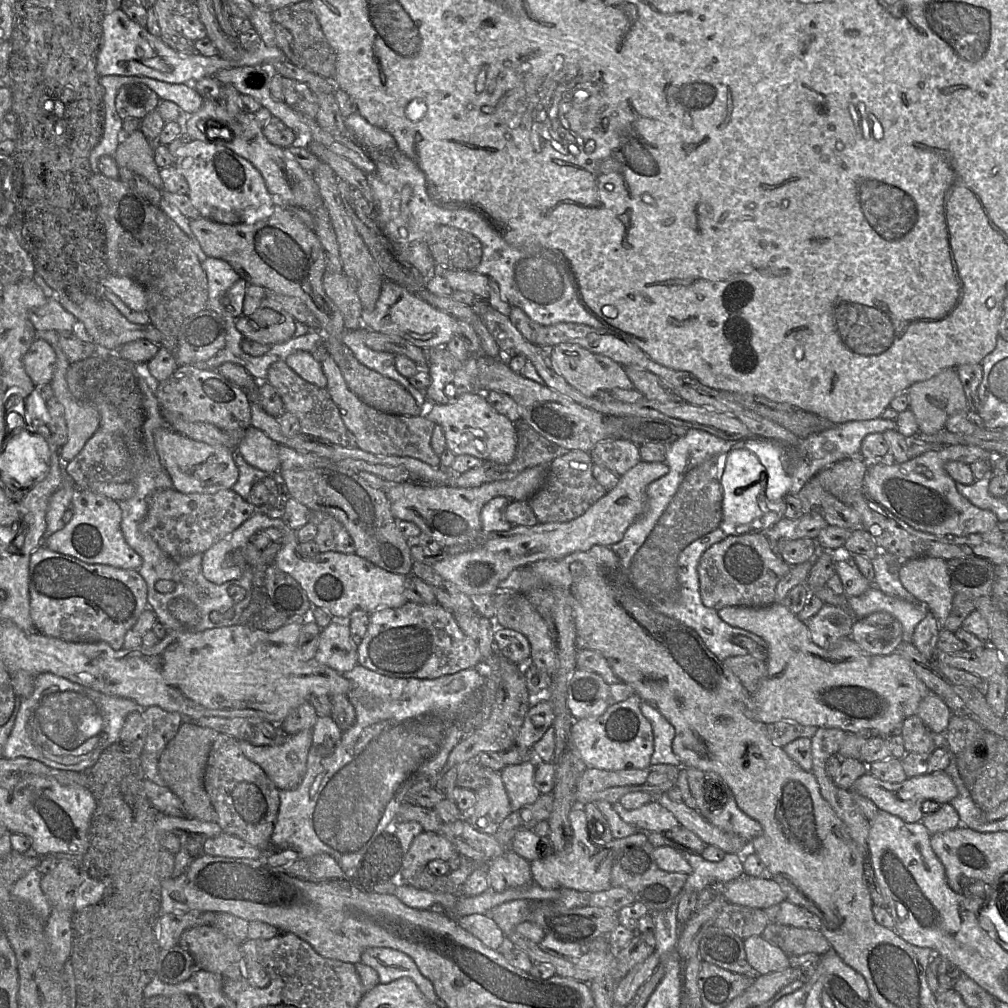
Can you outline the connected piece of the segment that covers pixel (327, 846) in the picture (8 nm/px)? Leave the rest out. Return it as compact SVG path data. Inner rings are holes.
M357 664L352 670L342 675L351 682L353 688L364 691L370 697L370 701L360 701L359 699L361 698L352 697L350 702L356 712L355 724L343 731L340 741L333 751L327 755L322 755L312 745L307 757L306 771L299 785L292 790L279 790L280 806L271 836L271 845L273 848L294 849L299 853L299 858L309 858L317 854L326 853L334 858L345 873L350 873L359 865L375 838L387 828L393 827L394 823L397 822L399 807L406 801L407 791L416 777L418 775L427 775L435 778L445 766L452 749L462 739L462 731L458 725L460 707L469 695L483 685L484 677L480 672L479 666L464 669L454 674L443 675L435 679L420 679L389 677L369 670L360 664Z

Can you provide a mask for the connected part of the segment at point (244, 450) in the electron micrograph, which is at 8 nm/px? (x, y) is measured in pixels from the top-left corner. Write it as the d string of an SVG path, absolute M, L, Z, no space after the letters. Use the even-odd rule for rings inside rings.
M250 426L237 447L237 453L251 466L267 473L276 473L280 467L279 445L263 431Z

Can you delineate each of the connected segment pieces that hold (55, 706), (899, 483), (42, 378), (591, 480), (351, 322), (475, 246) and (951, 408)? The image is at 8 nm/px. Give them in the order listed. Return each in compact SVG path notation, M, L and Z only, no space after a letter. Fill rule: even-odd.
M50 672L39 673L35 675L32 694L19 699L19 709L3 757L26 757L58 770L87 773L102 752L118 740L126 717L144 709L129 698L107 695Z
M948 445L927 451L904 463L890 460L870 462L863 486L873 499L916 530L935 535L983 534L995 528L999 522L997 516L990 510L973 505L961 495L956 482L946 472L945 464L949 461L961 461L970 465L978 460L993 458L990 451L977 446Z
M34 339L23 357L27 375L35 386L50 383L55 370L55 353L42 339Z
M573 450L548 465L544 485L530 497L528 504L538 523L568 522L583 515L607 492L593 476L593 460L589 452Z
M326 270L322 282L325 293L342 313L346 330L361 328L363 307L346 275Z
M438 226L429 234L435 263L447 269L475 271L482 259L482 245L473 234L456 227Z
M946 368L932 378L916 382L907 389L909 410L914 414L919 433L933 434L944 429L950 416L968 407L956 368Z

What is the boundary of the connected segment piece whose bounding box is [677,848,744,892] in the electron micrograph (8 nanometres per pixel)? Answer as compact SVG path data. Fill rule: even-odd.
M677 849L692 867L682 891L701 892L712 884L727 884L744 875L743 855L726 853L719 862L711 862L701 854L693 854L683 849Z

